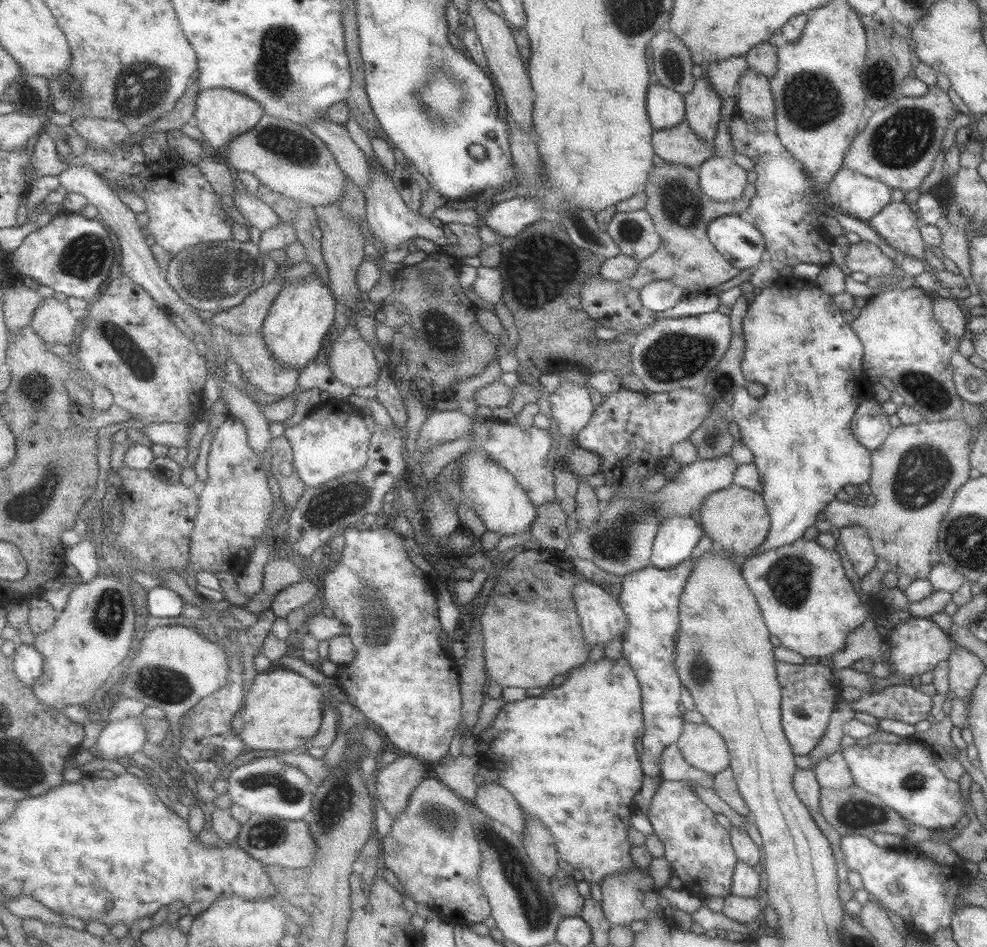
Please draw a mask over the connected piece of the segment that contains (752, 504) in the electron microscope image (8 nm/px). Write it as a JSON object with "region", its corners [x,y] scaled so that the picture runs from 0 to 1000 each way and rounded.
{"region":[[[747,511],[717,521],[710,530],[710,556],[722,572],[736,583],[742,582],[753,586],[765,582],[774,572],[779,558],[781,545],[770,521]]]}

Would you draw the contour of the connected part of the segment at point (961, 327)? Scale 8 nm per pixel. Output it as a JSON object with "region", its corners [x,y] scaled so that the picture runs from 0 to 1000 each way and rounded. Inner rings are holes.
{"region":[[[950,314],[945,317],[945,331],[950,342],[964,354],[973,357],[981,355],[982,333],[972,317]]]}

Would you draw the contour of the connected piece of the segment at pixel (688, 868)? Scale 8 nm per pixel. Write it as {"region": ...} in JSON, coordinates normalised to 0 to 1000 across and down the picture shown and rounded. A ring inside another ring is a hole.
{"region":[[[671,824],[661,842],[659,853],[655,857],[661,869],[663,881],[671,888],[674,909],[682,923],[693,932],[692,938],[707,948],[738,947],[742,943],[745,912],[749,909],[744,900],[740,880],[723,863],[724,857],[709,845],[707,838],[693,824]]]}

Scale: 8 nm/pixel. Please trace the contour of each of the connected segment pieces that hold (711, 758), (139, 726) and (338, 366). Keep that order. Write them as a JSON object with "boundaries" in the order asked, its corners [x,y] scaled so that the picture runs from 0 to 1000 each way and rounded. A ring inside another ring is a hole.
{"boundaries":[[[[694,762],[684,784],[697,807],[717,817],[741,810],[741,799],[732,776],[713,763]]],[[[146,755],[128,757],[118,765],[111,765],[101,784],[99,793],[103,794],[103,801],[119,804],[132,796],[146,793],[146,788],[150,786],[149,769],[143,763]]],[[[356,341],[337,364],[334,383],[340,397],[359,410],[380,407],[387,395],[379,365]]]]}

